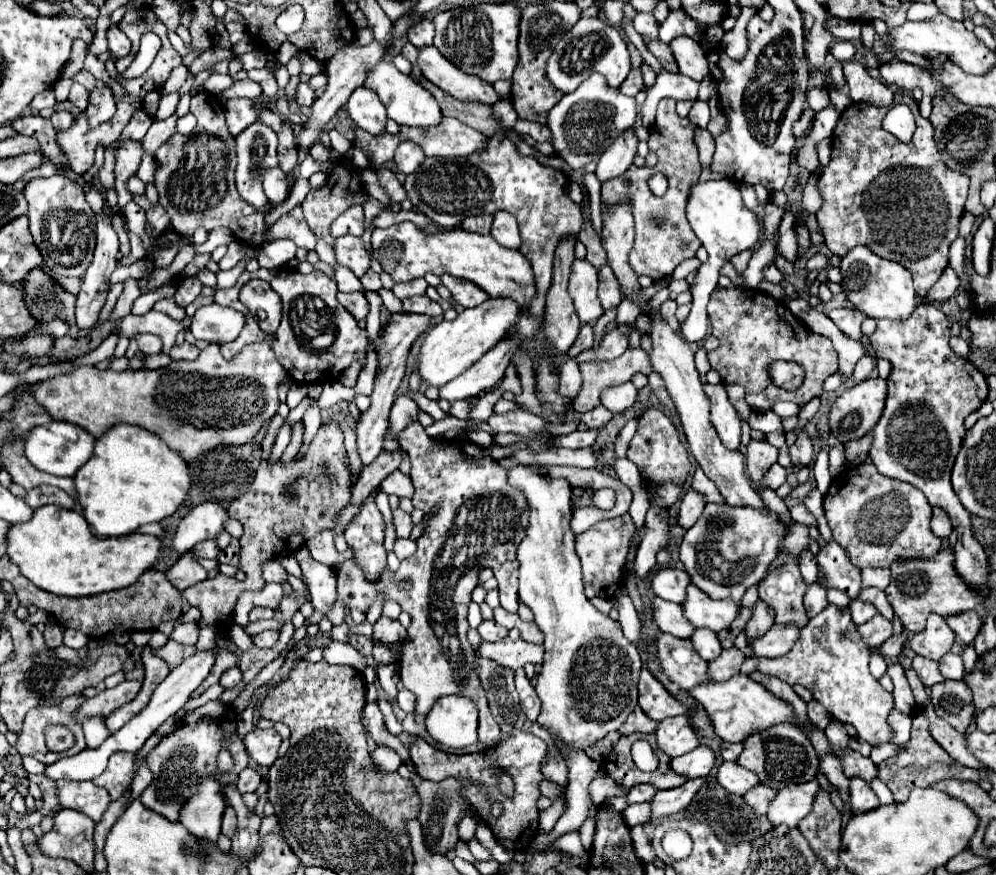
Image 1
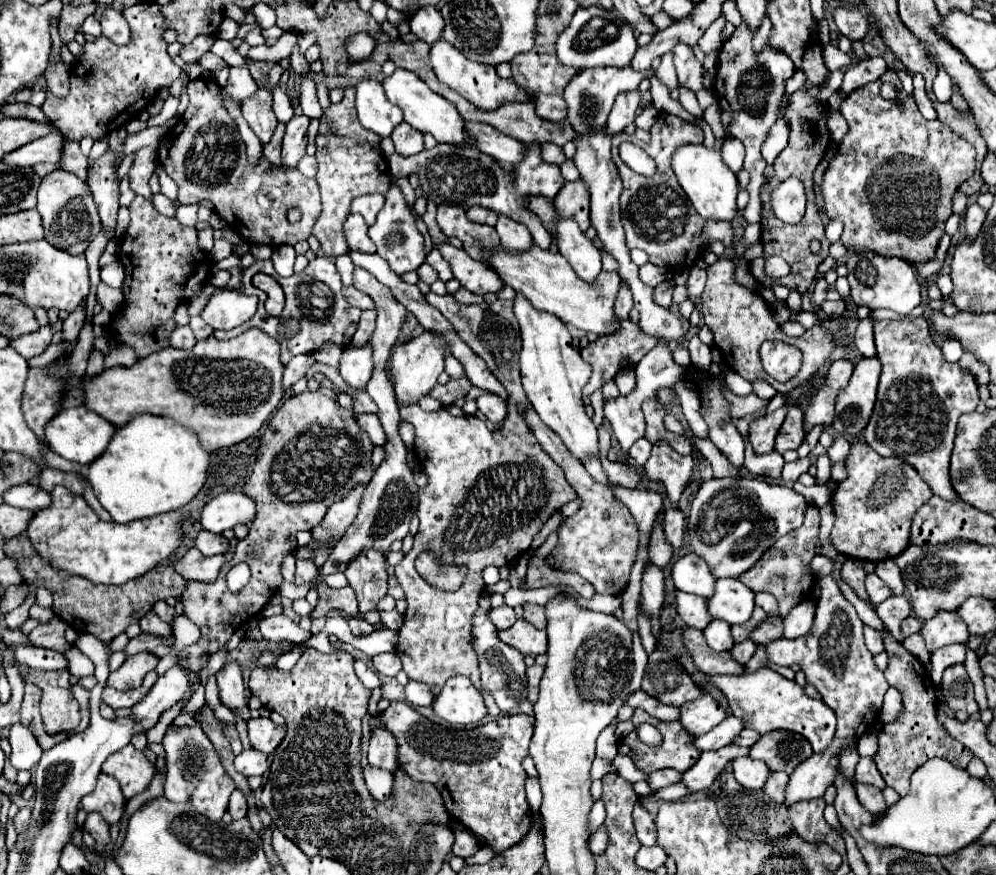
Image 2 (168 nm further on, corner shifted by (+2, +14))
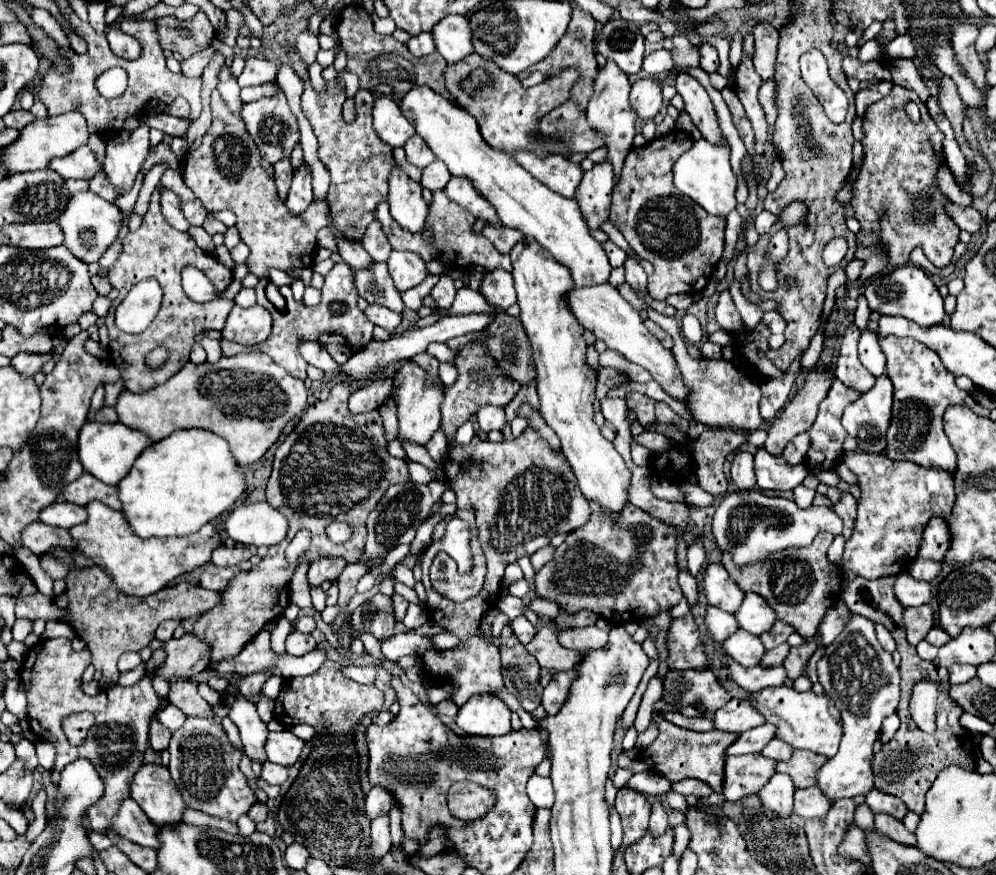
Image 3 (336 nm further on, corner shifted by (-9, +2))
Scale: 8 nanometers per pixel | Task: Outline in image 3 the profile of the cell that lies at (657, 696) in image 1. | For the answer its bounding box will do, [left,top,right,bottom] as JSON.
[664,671,732,711]

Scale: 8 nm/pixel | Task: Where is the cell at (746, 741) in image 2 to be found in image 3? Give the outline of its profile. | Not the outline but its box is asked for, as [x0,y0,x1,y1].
[764,739,794,761]

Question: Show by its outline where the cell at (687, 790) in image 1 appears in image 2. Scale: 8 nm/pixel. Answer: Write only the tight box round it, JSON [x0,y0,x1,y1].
[681,745,749,791]

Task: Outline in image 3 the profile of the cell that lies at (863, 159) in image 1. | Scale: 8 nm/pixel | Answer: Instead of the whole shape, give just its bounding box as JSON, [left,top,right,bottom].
[850,85,960,267]

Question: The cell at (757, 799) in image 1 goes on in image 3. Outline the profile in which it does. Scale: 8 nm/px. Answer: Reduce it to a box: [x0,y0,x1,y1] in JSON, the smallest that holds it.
[794,789,832,819]

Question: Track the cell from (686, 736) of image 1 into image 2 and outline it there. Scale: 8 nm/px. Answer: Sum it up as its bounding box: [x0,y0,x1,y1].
[679,695,725,737]

